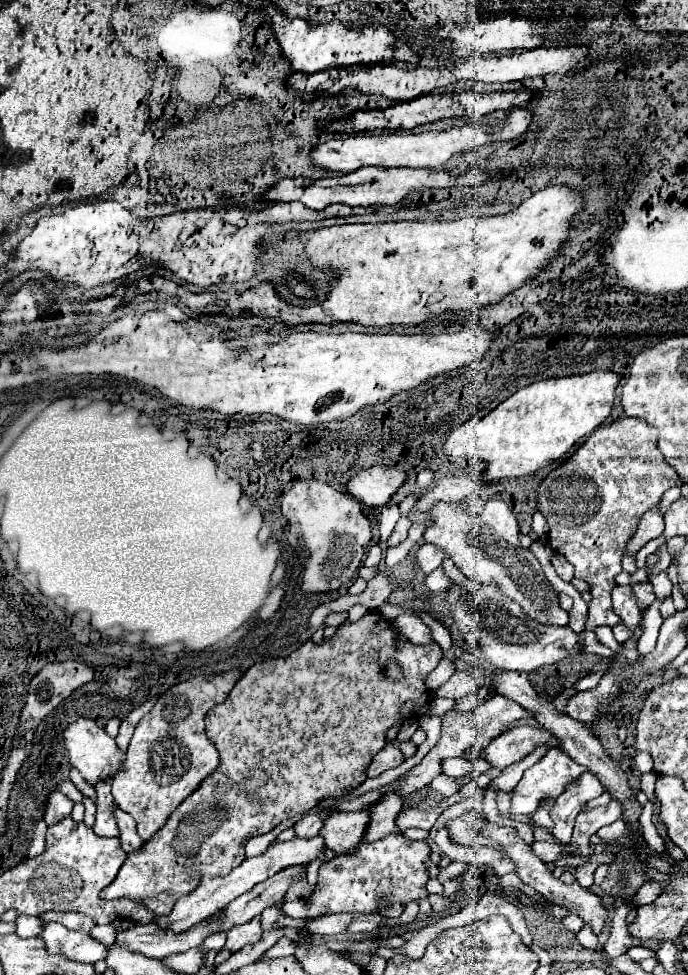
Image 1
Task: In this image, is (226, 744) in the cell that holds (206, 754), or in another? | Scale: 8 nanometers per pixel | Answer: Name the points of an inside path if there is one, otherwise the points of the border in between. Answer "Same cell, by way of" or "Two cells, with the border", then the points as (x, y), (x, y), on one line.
Two cells, with the border (194, 792), (220, 765), (219, 752), (213, 743), (207, 739), (204, 722), (205, 715), (214, 707)

